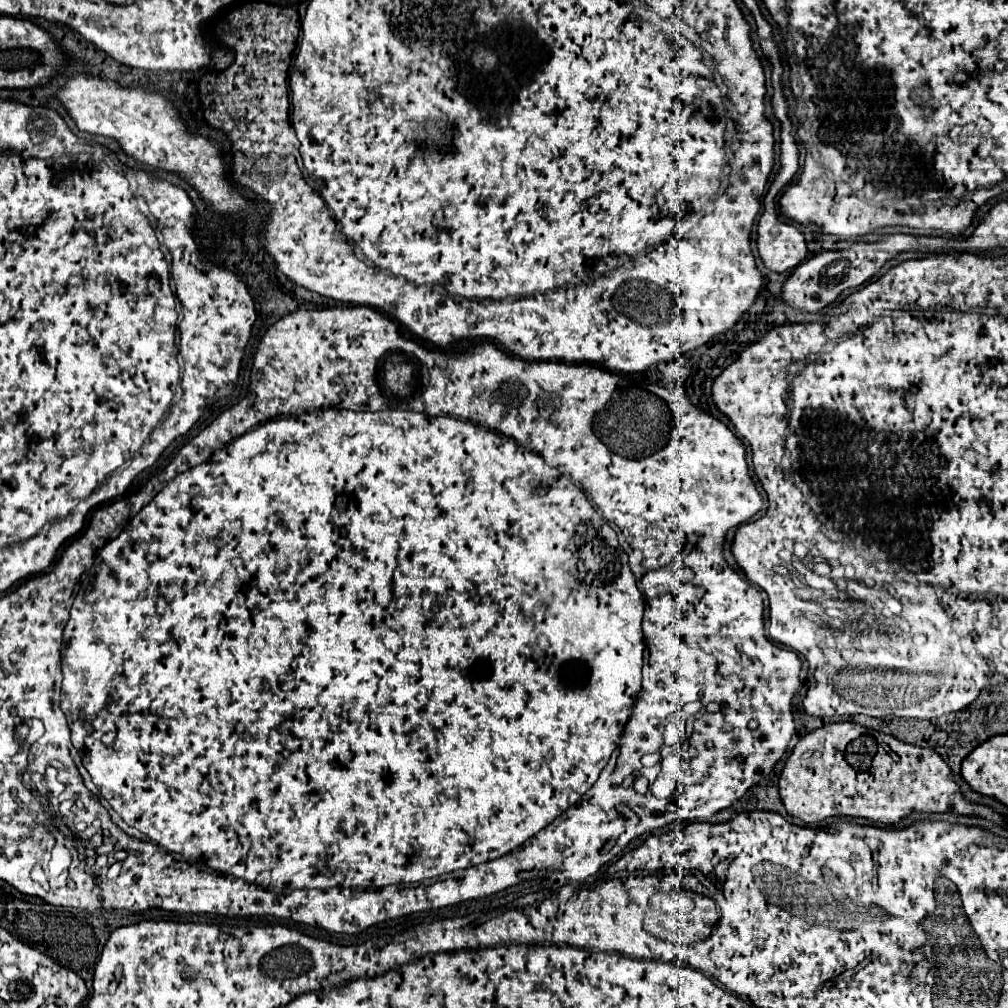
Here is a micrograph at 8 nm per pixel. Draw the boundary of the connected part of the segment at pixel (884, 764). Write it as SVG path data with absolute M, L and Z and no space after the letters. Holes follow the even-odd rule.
M851 721L827 723L799 739L799 743L791 751L783 767L783 773L779 779L779 795L785 805L785 811L801 819L805 825L819 823L827 817L861 817L877 825L897 825L911 811L921 811L921 813L949 813L951 811L955 815L983 817L999 825L999 815L993 813L989 807L975 805L971 801L957 801L957 795L961 795L959 787L951 777L951 769L935 751L903 743L891 735L869 731ZM849 759L871 759L871 763L859 769L859 767L851 767Z

